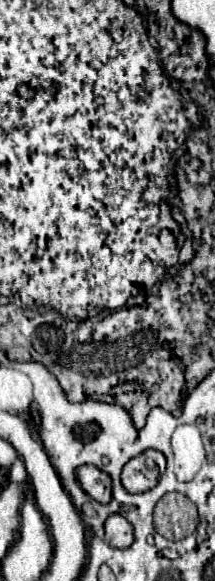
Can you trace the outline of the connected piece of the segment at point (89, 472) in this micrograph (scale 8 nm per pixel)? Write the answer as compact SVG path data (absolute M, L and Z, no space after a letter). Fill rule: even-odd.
M84 464L76 468L76 478L82 486L82 490L96 502L106 504L112 498L112 486L110 486L110 476L102 470L98 470L92 464Z

